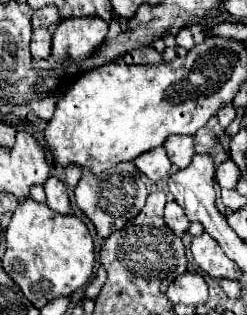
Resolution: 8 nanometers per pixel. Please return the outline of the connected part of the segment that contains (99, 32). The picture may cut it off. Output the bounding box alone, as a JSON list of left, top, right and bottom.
[52,16,108,64]

